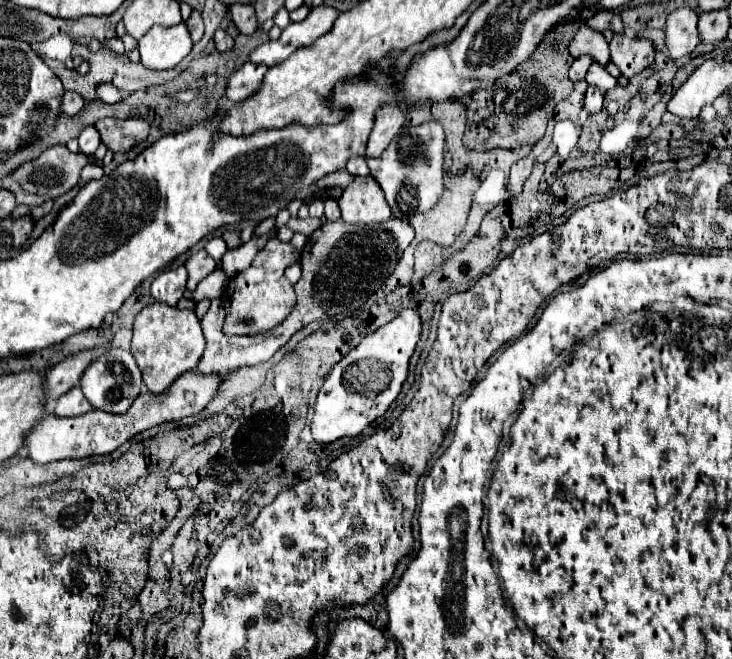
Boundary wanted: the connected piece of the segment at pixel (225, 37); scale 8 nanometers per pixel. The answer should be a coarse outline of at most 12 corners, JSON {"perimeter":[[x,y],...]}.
{"perimeter":[[224,29],[214,35],[218,51],[230,51],[234,39]]}

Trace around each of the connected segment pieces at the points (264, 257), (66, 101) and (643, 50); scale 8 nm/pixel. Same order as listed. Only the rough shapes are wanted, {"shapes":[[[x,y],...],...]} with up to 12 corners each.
{"shapes":[[[268,239],[222,295],[226,335],[280,325],[296,303],[284,269],[300,259]],[[66,91],[62,97],[64,115],[76,115],[84,101],[78,93]],[[614,33],[612,61],[628,79],[654,63],[644,37]]]}

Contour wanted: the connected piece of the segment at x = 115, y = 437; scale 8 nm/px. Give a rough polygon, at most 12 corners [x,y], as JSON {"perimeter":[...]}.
{"perimeter":[[180,375],[128,413],[46,413],[24,435],[36,463],[118,449],[200,413],[224,375]]}

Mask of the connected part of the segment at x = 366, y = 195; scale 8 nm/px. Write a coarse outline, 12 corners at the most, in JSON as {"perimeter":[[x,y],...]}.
{"perimeter":[[354,177],[338,199],[346,223],[392,217],[380,185]]}

